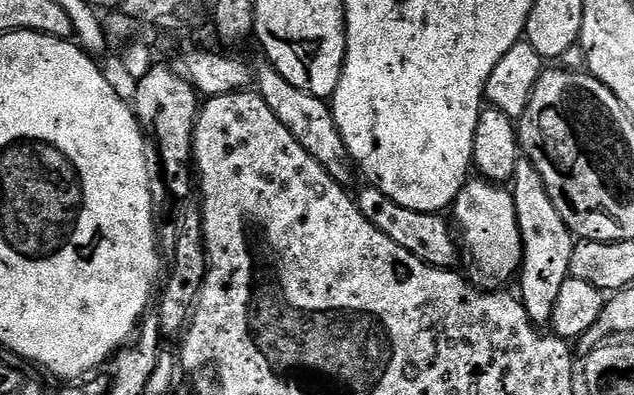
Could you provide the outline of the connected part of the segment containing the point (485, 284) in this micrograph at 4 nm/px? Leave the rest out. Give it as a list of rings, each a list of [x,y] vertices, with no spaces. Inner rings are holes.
[[[484,179],[466,180],[464,187],[451,206],[452,220],[455,222],[456,232],[459,234],[460,244],[463,246],[463,265],[469,268],[468,280],[478,289],[490,291],[500,290],[509,280],[518,276],[521,267],[521,232],[517,230],[517,216],[512,192],[500,184]]]

